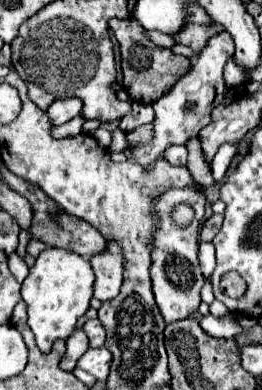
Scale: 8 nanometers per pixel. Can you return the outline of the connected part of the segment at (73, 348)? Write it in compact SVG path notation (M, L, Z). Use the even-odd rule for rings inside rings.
M81 326L71 334L71 338L67 340L67 352L61 360L61 368L63 370L73 370L77 366L77 360L83 356L83 352L89 348L89 338L85 336L85 332L81 330Z

